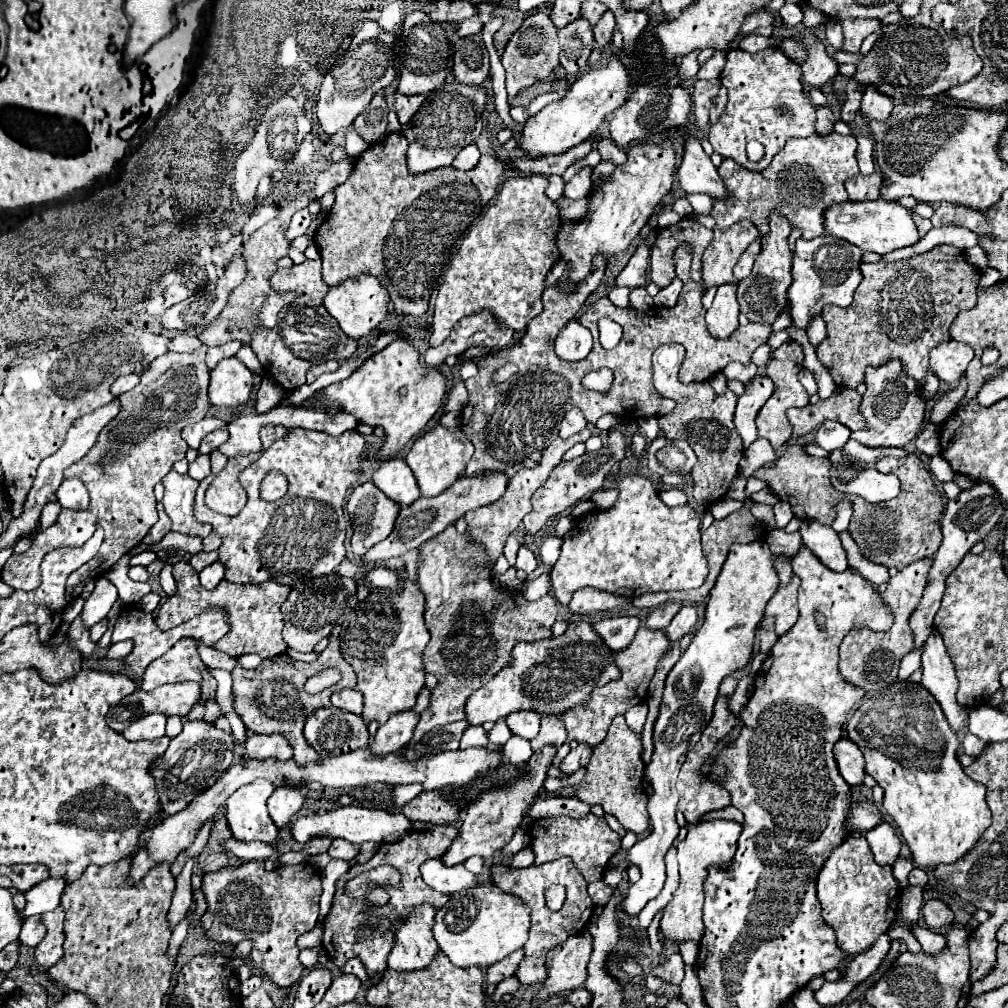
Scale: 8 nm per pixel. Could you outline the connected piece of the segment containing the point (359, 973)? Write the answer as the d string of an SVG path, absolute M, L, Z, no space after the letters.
M350 959L350 963L344 965L340 973L356 973L356 977L360 977L364 985L370 985L370 975L368 975L368 971L364 971L362 963L356 961L356 959Z

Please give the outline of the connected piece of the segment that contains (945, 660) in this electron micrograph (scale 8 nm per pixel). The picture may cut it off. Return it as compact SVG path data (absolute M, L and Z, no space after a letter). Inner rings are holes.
M932 633L926 641L924 655L922 655L922 685L936 697L936 701L942 705L942 711L952 727L954 733L960 733L968 721L966 707L960 707L956 701L956 689L958 679L954 675L954 665L946 653L946 647L942 643L942 637L938 633Z

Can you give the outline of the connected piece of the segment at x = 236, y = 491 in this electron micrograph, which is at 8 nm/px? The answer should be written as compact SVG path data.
M248 453L238 455L234 459L228 459L228 465L220 475L214 477L205 495L206 504L214 511L227 515L237 515L247 502L247 495L240 483L238 475L250 467L260 453Z

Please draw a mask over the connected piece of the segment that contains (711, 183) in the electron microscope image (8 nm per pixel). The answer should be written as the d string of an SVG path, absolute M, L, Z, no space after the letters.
M688 137L686 141L678 179L686 193L704 193L714 201L728 199L728 187L724 185L724 179L720 179L718 167L704 153L700 141L694 137Z

